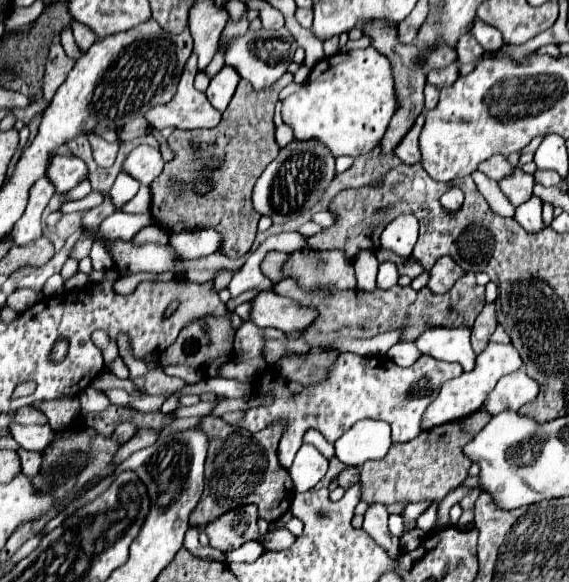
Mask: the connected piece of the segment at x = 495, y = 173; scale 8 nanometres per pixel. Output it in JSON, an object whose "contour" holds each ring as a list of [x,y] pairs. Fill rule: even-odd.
{"contour":[[[495,155],[495,157],[491,157],[489,161],[483,161],[481,165],[479,165],[479,171],[481,173],[485,173],[489,179],[493,179],[493,181],[501,181],[505,175],[509,175],[509,173],[513,173],[513,165],[507,161],[507,157],[503,157],[503,155]]]}

